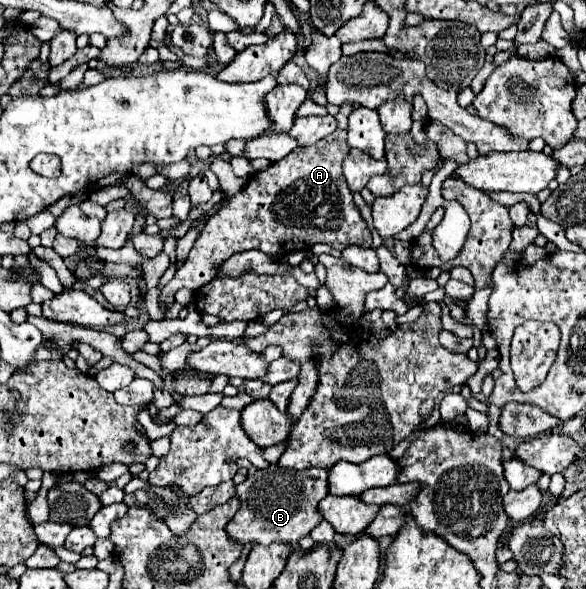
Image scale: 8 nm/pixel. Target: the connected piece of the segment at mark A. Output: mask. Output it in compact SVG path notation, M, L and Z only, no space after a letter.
M337 129L313 147L297 147L285 159L249 177L243 191L233 195L205 225L187 261L163 287L159 303L171 307L177 289L201 289L219 275L219 265L235 253L261 249L269 257L285 257L291 251L305 251L315 243L343 251L351 245L371 247L371 231L353 203L343 177L343 159L349 153L347 131Z

